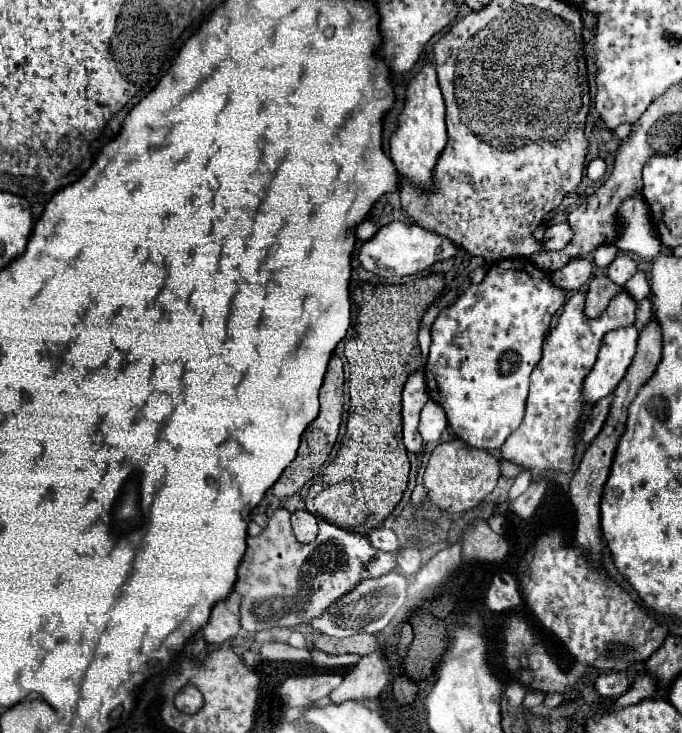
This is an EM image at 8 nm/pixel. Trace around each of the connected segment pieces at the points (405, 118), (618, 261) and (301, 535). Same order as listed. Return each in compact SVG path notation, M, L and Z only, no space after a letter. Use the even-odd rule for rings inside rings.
M426 63L414 79L410 79L406 87L406 99L402 113L398 115L396 131L390 137L390 159L394 161L400 175L408 177L416 187L430 187L432 169L444 149L446 137L446 123L444 123L444 97L438 85L438 77L434 63Z
M620 253L620 255L610 263L610 267L608 267L608 277L610 277L614 283L624 285L624 283L636 273L636 269L638 269L636 261L634 261L632 257Z
M306 509L292 513L294 535L300 543L310 543L318 533L318 517Z

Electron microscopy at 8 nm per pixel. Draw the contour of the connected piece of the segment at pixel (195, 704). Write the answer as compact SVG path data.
M187 685L175 696L174 703L176 708L184 713L196 713L204 701L196 687Z

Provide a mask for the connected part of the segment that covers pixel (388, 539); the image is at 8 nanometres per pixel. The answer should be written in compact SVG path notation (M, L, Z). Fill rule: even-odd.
M384 527L370 529L370 531L368 531L368 539L370 539L370 543L372 543L374 547L378 547L378 549L382 549L382 551L396 551L398 545L400 545L396 533L390 531L390 529L384 529Z

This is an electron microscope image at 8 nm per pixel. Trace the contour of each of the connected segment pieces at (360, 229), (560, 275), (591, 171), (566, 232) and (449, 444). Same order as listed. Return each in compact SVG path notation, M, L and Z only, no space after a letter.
M364 219L364 221L356 227L356 237L358 237L360 241L368 241L376 231L378 231L378 225L374 225L372 221Z
M578 257L578 259L572 259L560 271L556 271L554 281L562 289L574 291L574 289L580 289L582 285L586 285L590 275L592 275L592 263L588 259L584 259L584 257Z
M597 157L588 163L588 167L586 167L586 175L588 175L592 181L596 181L596 179L602 178L606 169L607 165L605 164L605 161L600 157Z
M568 221L564 223L558 223L558 225L552 225L546 229L546 235L544 235L544 247L548 251L560 251L564 249L574 237L574 229L570 227Z
M446 441L438 443L438 447L430 455L424 473L424 487L428 491L428 497L440 509L460 513L476 507L488 493L492 493L498 477L500 477L500 461L494 455L490 455L484 449L464 445L462 441Z

